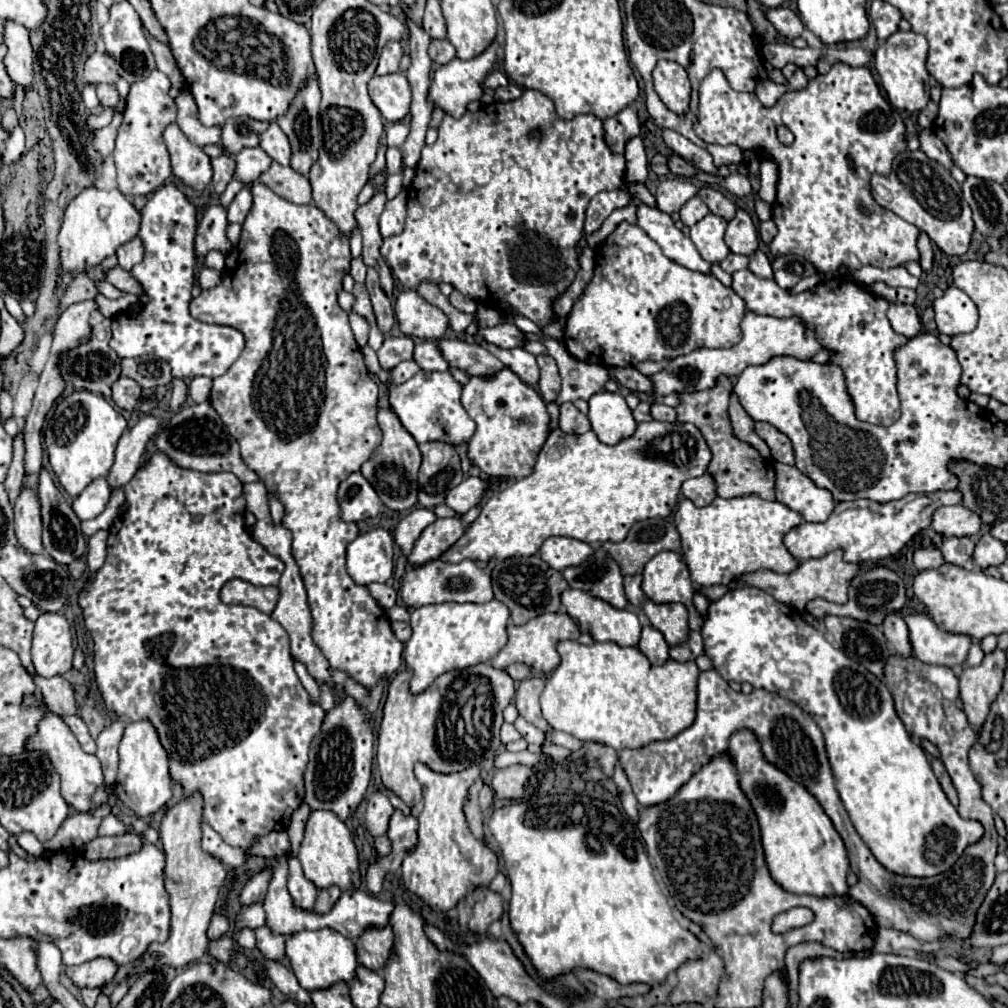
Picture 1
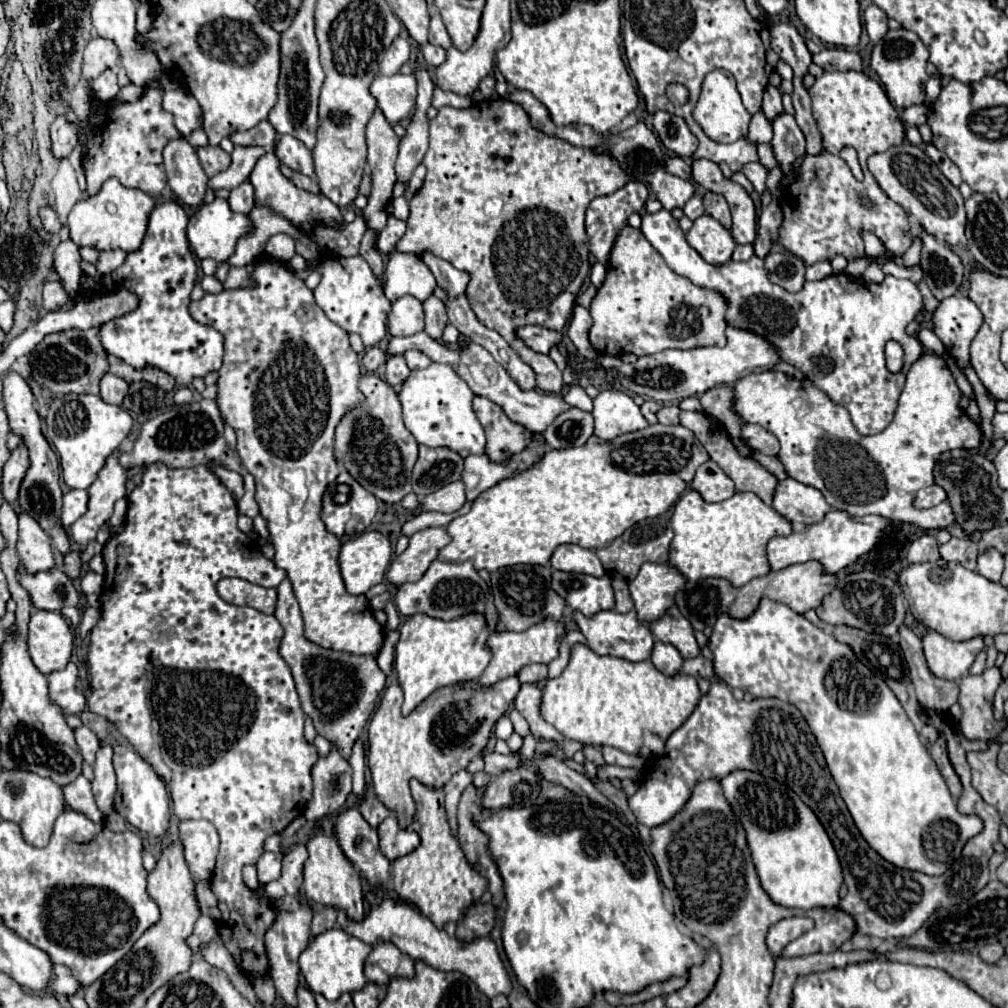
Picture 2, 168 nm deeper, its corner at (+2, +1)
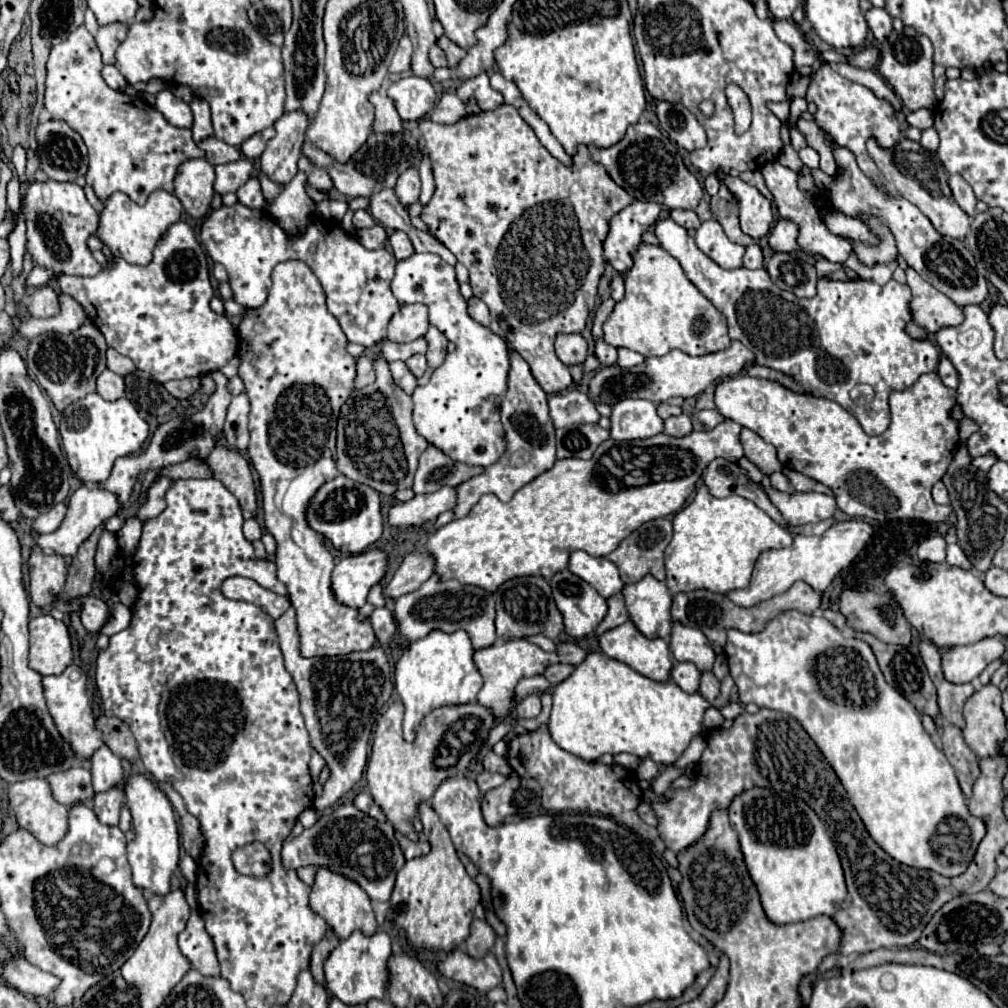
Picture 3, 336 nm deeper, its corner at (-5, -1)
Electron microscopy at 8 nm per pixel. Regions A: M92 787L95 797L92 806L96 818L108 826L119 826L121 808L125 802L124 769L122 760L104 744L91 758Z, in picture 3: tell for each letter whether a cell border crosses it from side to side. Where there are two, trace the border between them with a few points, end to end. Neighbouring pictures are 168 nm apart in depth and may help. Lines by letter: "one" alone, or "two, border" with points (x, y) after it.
A: two, border (122, 788), (113, 787), (95, 794)

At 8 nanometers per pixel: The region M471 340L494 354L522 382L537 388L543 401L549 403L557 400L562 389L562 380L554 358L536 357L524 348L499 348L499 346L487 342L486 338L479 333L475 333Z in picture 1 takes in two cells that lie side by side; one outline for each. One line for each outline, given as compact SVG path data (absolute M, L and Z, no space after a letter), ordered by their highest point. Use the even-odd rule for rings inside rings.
M475 333L475 335L471 337L471 340L481 345L482 348L486 348L491 354L494 354L494 356L498 358L508 370L516 374L522 382L537 388L540 371L535 355L530 354L530 352L527 352L524 348L499 348L499 346L487 342L486 338L483 338L482 334L479 333Z
M538 356L536 357L536 362L540 371L537 391L540 393L541 399L546 403L555 402L562 389L559 367L557 367L554 358L548 356Z

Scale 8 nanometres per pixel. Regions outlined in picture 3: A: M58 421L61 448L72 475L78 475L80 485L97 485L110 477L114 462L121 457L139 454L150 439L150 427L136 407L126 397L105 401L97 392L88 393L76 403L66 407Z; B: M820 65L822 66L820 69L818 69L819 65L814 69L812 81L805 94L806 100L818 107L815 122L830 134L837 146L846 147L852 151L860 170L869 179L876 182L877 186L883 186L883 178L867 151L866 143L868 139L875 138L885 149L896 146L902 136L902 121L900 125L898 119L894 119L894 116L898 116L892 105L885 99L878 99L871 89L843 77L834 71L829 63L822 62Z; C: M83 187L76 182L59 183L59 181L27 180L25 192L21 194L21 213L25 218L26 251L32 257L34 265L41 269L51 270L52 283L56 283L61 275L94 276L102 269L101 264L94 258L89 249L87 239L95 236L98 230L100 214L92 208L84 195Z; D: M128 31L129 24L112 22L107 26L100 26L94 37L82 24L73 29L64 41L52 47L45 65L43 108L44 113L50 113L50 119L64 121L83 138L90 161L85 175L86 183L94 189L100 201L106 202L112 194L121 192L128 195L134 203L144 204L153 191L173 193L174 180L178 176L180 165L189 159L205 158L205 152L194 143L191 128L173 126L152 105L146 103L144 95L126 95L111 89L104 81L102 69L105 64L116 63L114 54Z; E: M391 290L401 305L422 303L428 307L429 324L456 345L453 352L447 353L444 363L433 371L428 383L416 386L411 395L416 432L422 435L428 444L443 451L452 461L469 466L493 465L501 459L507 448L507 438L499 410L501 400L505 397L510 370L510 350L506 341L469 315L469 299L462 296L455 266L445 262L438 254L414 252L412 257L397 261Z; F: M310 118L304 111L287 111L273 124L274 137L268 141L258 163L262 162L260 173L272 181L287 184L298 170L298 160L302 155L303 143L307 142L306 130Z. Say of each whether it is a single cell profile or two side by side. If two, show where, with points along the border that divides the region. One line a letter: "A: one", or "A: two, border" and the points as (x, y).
A: one
B: one
C: one
D: two, border (95, 37), (95, 45), (104, 64)
E: one
F: one

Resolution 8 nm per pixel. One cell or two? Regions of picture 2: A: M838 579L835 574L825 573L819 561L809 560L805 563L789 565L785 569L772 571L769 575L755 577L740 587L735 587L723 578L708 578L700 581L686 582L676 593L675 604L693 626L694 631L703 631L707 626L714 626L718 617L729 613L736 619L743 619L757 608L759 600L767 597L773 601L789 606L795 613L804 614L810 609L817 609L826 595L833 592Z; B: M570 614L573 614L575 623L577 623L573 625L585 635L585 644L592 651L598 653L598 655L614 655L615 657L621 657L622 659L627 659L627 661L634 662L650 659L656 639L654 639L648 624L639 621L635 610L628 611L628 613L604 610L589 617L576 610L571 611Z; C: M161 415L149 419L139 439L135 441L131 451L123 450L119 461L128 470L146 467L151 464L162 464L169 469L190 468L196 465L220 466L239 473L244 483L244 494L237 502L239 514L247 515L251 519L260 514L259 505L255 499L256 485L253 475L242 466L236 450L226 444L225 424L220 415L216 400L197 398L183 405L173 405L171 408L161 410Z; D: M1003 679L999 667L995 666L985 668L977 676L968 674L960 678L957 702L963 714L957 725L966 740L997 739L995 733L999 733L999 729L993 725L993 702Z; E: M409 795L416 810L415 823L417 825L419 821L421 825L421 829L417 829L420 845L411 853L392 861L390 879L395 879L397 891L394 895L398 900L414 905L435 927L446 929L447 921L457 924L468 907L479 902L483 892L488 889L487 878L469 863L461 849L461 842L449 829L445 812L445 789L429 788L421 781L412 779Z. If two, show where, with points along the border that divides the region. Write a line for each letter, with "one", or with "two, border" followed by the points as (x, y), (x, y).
A: one
B: one
C: one
D: one
E: one

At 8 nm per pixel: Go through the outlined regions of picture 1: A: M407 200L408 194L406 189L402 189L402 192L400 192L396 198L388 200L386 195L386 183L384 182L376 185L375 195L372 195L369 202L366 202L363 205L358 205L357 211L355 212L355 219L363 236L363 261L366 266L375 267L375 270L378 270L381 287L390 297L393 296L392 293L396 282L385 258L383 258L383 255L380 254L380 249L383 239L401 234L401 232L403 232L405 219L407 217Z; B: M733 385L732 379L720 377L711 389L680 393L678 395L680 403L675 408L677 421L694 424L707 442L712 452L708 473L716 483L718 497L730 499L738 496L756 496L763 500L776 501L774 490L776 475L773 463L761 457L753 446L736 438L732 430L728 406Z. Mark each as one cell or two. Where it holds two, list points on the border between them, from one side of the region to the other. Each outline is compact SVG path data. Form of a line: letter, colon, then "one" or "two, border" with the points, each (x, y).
A: two, border (388, 200), (377, 222), (379, 233), (384, 238)
B: one

